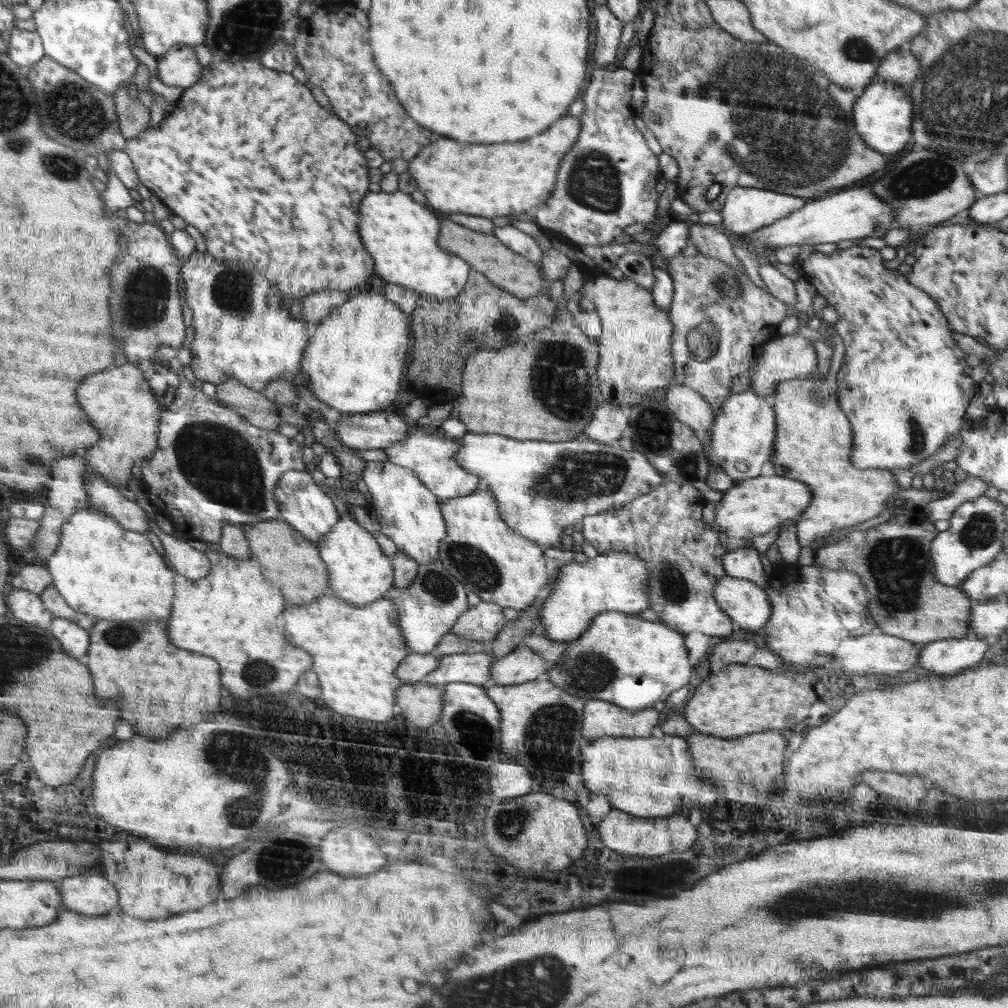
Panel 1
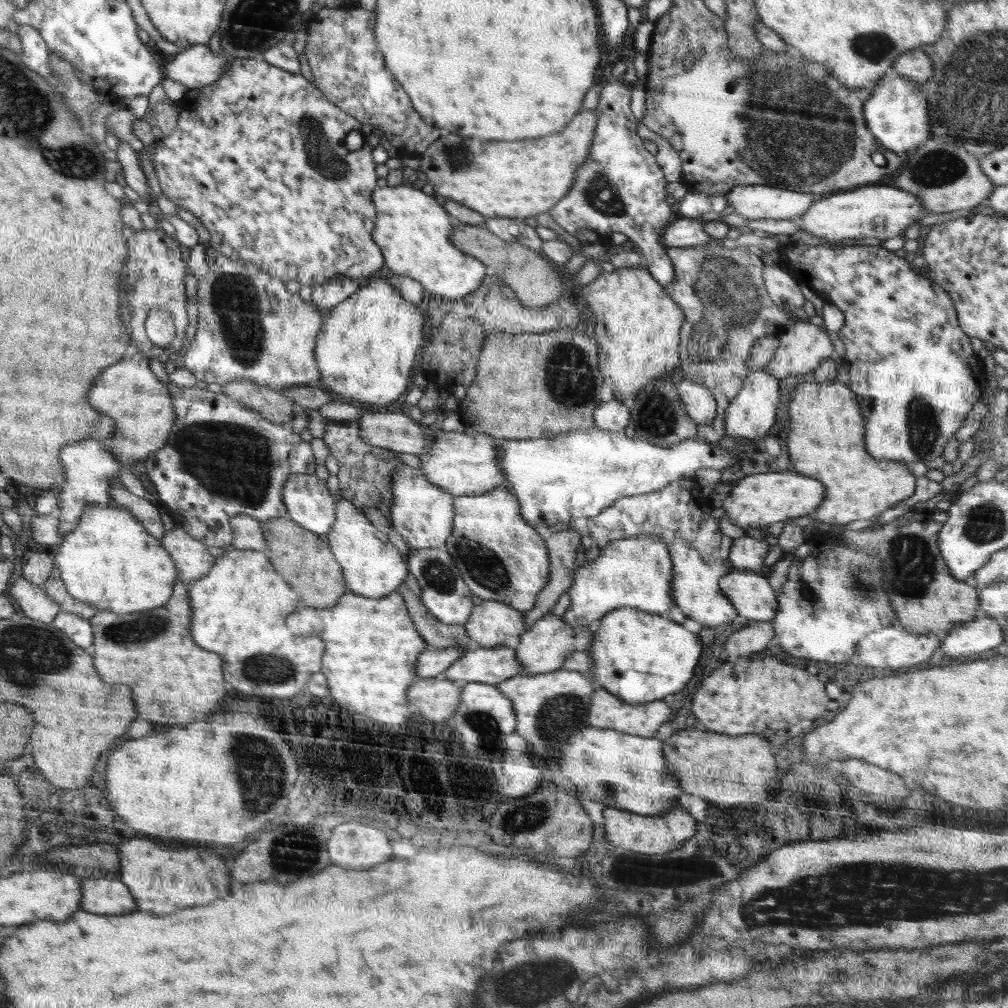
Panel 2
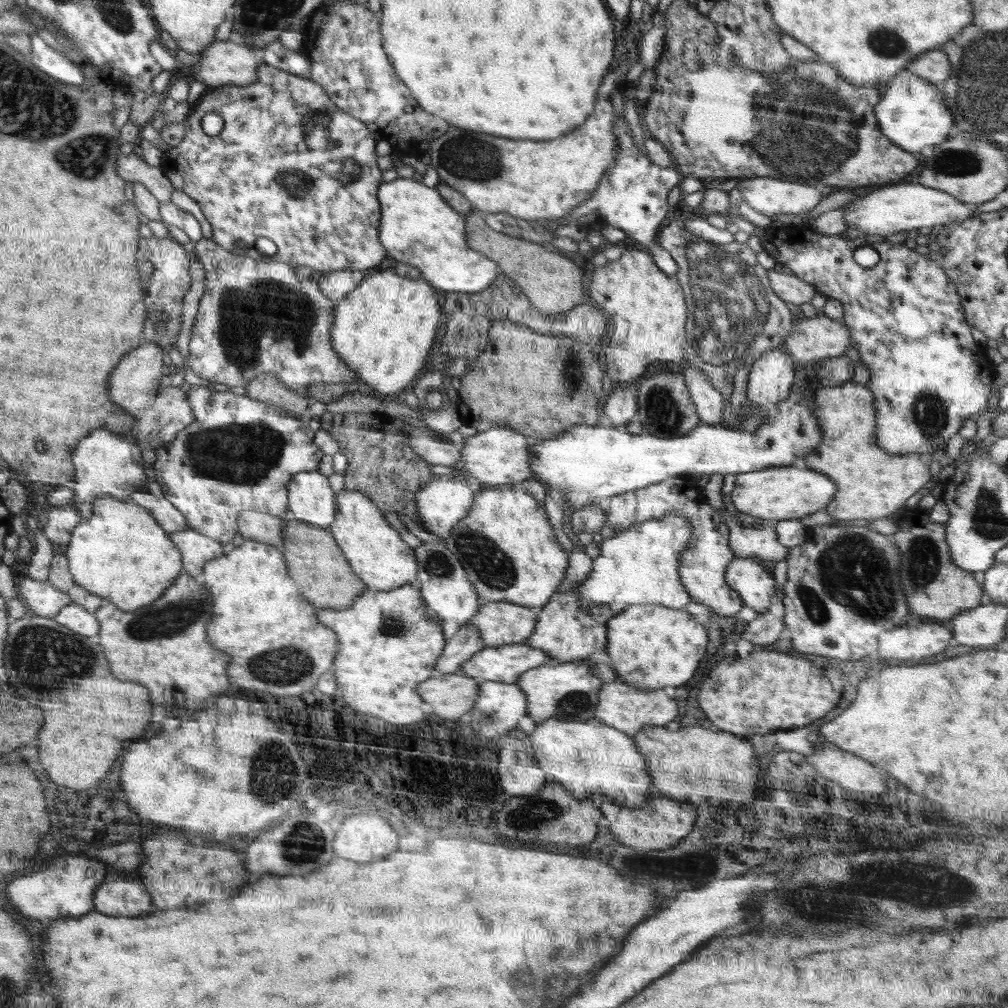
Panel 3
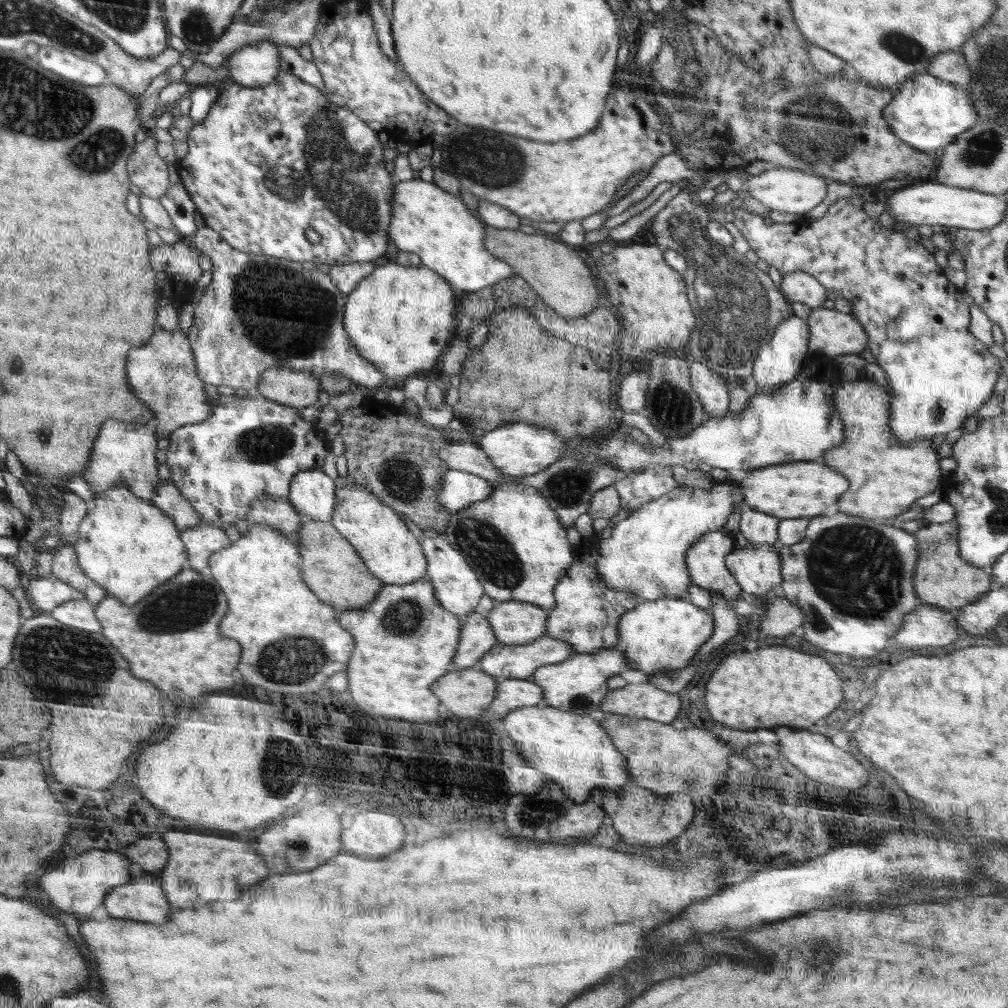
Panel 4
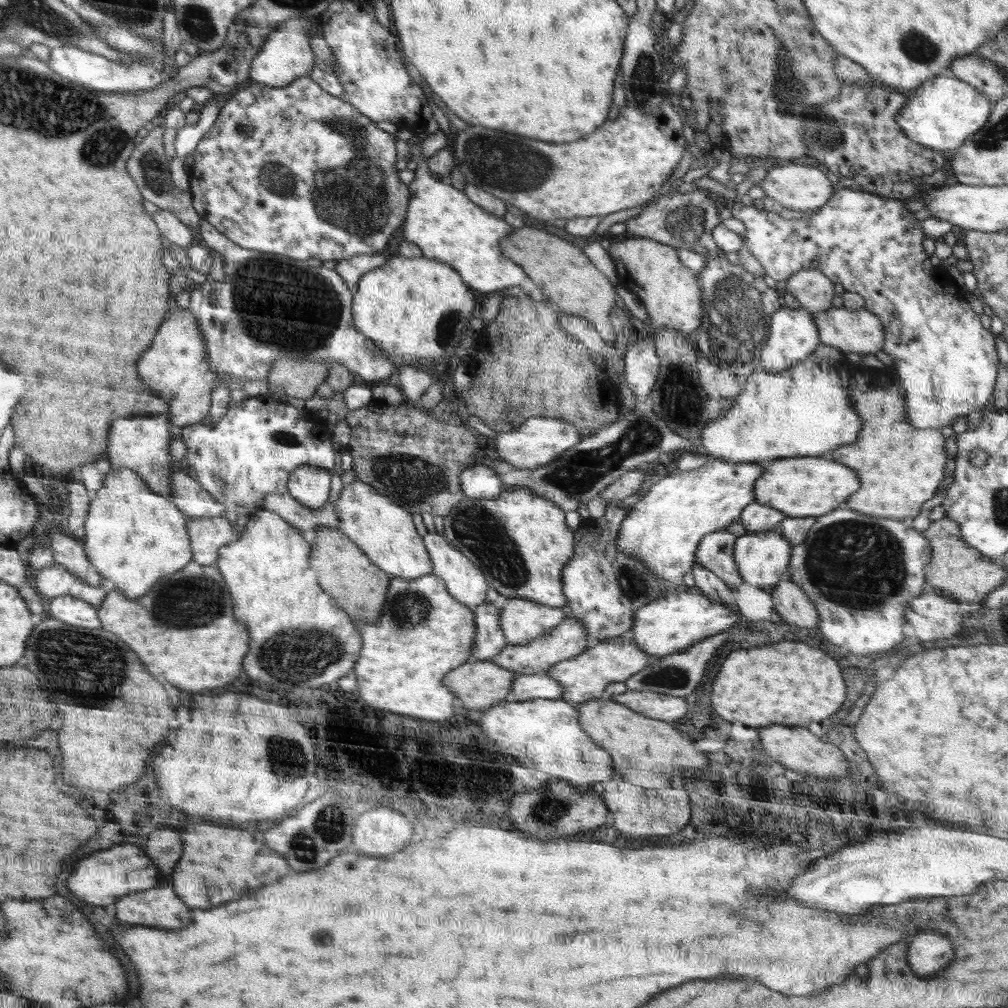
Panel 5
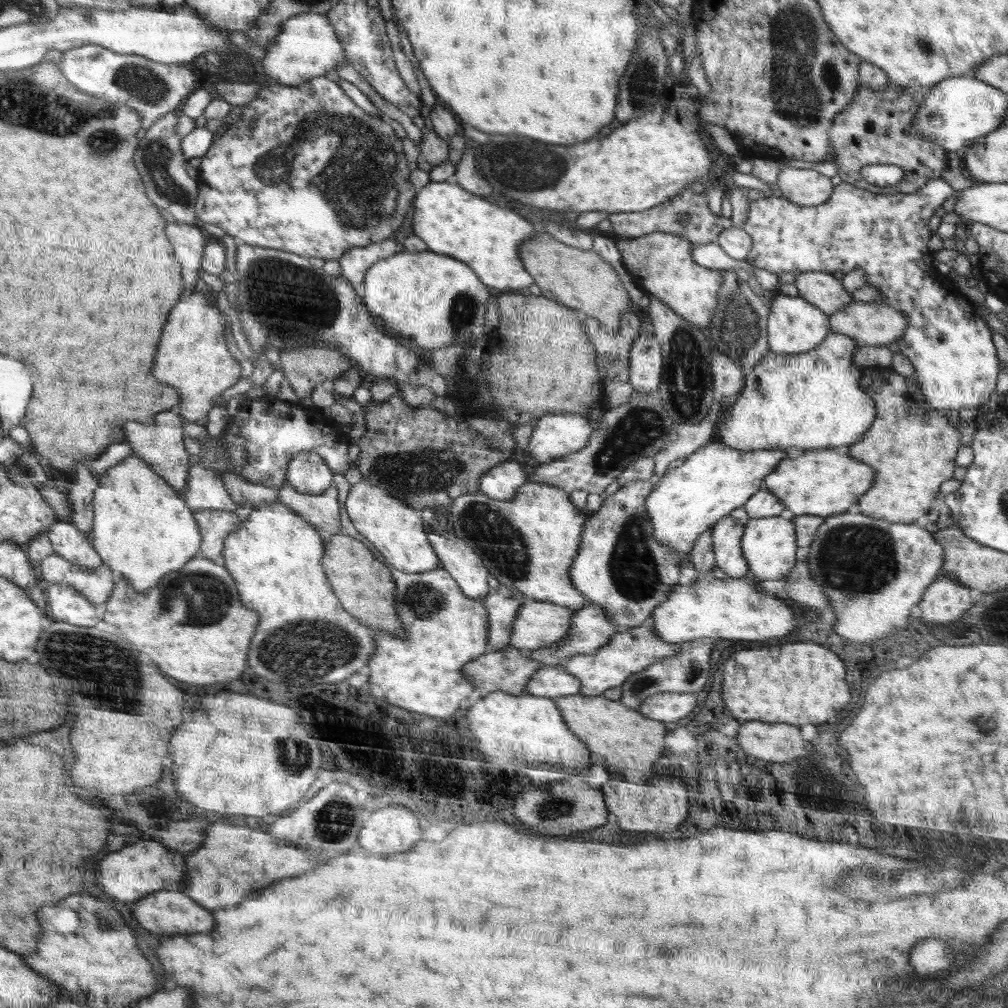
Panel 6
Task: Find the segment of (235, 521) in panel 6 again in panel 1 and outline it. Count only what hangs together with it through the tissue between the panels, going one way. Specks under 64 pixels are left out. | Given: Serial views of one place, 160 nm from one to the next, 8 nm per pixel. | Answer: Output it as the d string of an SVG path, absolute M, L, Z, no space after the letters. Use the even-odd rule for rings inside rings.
M154 529L154 534L161 540L173 569L178 570L181 576L195 581L207 577L211 572L209 553L203 553L190 546L187 541L177 539L162 530Z

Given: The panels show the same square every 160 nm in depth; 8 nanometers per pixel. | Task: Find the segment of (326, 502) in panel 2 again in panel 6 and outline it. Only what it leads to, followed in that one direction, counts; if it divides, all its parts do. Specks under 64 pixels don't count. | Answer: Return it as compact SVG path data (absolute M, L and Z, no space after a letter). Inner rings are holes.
M317 452L296 454L287 468L287 484L302 494L322 494L332 486L332 469Z

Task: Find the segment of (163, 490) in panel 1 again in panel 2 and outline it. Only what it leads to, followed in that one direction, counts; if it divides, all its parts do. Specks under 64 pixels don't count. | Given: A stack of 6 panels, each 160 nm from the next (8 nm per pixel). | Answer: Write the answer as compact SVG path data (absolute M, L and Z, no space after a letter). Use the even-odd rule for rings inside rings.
M151 359L152 371L160 382L171 386L176 422L170 439L150 456L145 457L146 473L154 483L159 496L158 506L161 512L167 511L172 516L175 528L183 528L188 534L201 539L208 547L227 548L234 540L231 521L239 514L245 514L261 522L278 517L287 517L287 505L283 501L283 489L289 478L295 474L315 474L316 462L310 450L298 434L290 430L290 423L272 424L251 407L244 406L226 394L208 392L198 384L179 387L171 382L169 374L162 366L162 361Z

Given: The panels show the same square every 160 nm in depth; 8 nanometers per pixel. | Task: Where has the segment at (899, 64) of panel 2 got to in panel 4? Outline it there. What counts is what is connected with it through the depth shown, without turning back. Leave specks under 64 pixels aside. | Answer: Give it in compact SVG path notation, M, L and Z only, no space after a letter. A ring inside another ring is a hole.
M948 51L936 54L929 62L927 73L943 80L970 86L972 73L961 52Z

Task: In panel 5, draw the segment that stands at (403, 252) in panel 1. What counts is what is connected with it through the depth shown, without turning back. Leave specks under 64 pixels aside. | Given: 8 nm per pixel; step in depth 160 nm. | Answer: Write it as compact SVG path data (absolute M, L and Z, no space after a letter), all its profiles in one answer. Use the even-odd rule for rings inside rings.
M421 142L412 147L411 160L417 162L415 177L408 184L411 191L410 208L404 221L404 240L420 247L423 256L451 263L462 275L466 285L480 293L491 293L524 282L527 273L518 263L502 253L500 240L516 228L484 212L478 204L449 181L434 179L427 166L428 158L418 153Z

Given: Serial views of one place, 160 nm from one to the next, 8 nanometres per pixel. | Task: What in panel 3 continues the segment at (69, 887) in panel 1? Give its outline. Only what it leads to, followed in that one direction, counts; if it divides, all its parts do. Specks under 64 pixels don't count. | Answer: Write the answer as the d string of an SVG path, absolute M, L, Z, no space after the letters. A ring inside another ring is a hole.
M138 880L103 882L95 890L94 910L116 917L142 916L154 908L154 901L146 894Z

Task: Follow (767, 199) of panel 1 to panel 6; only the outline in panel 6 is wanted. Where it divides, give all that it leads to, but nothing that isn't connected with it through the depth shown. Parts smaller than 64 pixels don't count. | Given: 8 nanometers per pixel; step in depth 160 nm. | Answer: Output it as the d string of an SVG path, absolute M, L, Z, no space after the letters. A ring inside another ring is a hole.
M786 166L778 173L777 184L782 197L800 206L824 204L835 187L828 176L815 170Z

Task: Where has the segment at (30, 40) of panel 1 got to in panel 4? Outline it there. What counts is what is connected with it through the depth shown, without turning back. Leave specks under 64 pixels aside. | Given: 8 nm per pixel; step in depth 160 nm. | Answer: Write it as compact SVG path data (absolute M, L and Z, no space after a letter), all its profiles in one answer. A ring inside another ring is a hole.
M41 46L35 56L40 58L40 62L44 62L46 70L60 74L61 77L68 80L81 82L86 86L108 83L107 71L98 62L90 62L86 58L80 58L72 51Z

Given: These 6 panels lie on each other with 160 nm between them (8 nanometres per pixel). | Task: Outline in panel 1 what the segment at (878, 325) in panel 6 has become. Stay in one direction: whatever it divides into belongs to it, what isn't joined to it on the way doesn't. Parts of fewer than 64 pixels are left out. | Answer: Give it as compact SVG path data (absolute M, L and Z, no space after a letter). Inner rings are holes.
M797 334L779 336L763 345L761 356L757 360L758 370L751 377L749 387L760 396L766 396L770 388L774 388L783 380L792 378L809 378L817 370L817 352L812 340Z

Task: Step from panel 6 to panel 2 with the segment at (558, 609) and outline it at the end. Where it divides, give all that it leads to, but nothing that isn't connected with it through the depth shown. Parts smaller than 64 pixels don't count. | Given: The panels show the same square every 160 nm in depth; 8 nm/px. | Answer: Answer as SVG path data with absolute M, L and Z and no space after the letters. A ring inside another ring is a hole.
M498 601L476 605L463 625L473 644L484 648L500 646L508 636L521 635L527 630L522 611Z

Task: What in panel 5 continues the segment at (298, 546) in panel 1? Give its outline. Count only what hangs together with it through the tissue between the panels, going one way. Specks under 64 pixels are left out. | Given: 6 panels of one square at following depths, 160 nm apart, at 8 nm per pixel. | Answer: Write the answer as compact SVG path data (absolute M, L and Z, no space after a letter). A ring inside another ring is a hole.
M316 529L310 538L312 541L311 566L315 570L320 570L320 582L324 582L324 590L328 590L328 594L332 594L332 598L336 598L336 602L340 602L340 606L344 606L344 610L352 614L352 618L366 620L366 622L378 621L383 614L392 576L388 575L387 571L380 570L369 555L364 554L363 550L339 529Z

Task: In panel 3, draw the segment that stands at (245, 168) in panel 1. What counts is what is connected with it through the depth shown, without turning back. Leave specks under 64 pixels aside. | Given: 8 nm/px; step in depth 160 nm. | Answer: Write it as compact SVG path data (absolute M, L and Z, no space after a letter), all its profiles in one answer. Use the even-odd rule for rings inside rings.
M263 63L259 66L258 80L252 84L213 87L204 93L183 125L183 140L162 154L160 167L173 188L182 190L197 202L211 224L211 238L220 246L232 254L266 260L268 256L260 254L254 246L254 242L264 236L278 246L272 260L292 262L294 268L310 266L324 274L336 270L370 270L382 262L386 249L379 238L382 206L377 192L382 184L382 170L376 166L376 140L368 126L337 107L319 83ZM211 112L224 120L222 134L206 136L202 131L201 118ZM238 241L246 242L246 247L238 247Z

